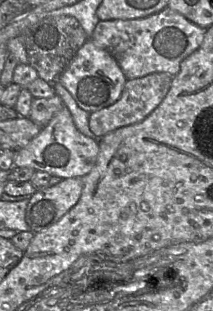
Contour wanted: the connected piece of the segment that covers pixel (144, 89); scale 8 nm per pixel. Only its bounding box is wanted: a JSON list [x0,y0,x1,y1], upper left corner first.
[89,73,171,138]

